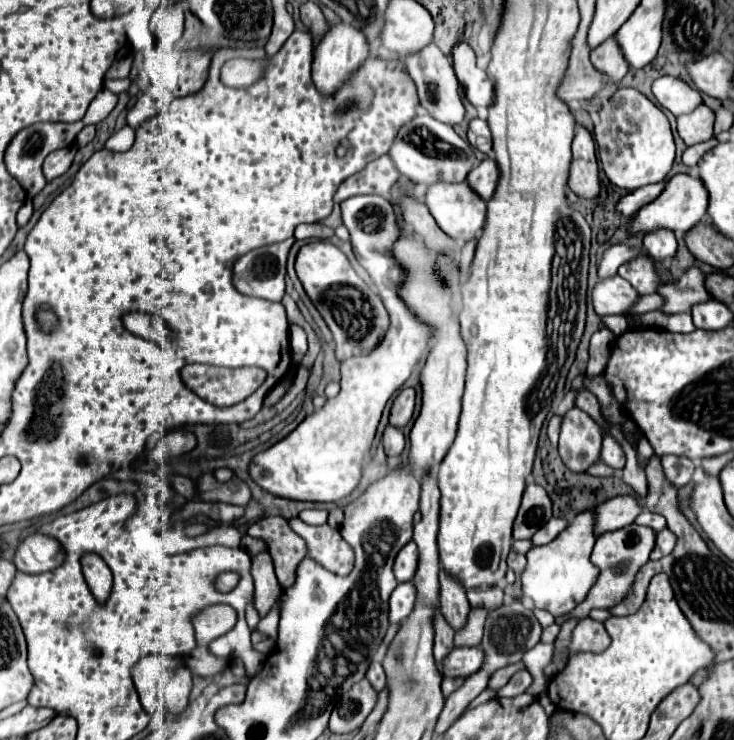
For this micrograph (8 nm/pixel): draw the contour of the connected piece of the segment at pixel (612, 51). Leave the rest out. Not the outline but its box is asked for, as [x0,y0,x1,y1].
[591,35,629,83]

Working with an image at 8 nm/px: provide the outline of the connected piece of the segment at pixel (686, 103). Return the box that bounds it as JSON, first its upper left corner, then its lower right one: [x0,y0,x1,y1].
[653,75,703,117]

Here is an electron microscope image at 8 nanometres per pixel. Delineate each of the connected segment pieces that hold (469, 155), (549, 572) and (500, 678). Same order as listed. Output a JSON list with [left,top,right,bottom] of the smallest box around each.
[[389,115,477,185],[521,509,599,617],[489,663,525,691]]

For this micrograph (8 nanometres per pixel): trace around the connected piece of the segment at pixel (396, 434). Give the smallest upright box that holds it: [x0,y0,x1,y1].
[383,425,405,457]

